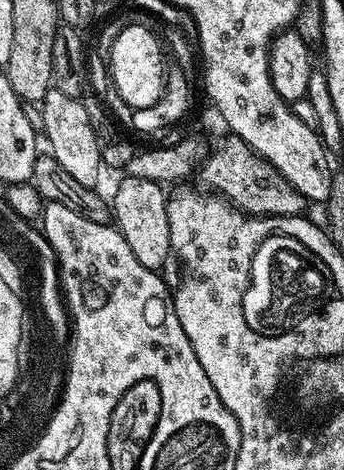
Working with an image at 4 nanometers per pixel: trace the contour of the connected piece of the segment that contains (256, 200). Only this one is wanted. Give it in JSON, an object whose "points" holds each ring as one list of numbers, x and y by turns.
{"points":[[235,135,213,148,202,166,209,190,227,199,237,209,257,217,299,217,305,212,304,196,276,168]]}

